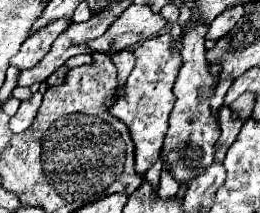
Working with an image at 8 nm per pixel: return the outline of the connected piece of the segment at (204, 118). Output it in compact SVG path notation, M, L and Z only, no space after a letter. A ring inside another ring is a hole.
M198 25L194 29L188 29L182 41L182 67L174 85L176 105L170 113L170 127L164 139L162 147L162 163L168 167L170 175L178 181L178 185L190 185L194 175L198 171L204 171L204 167L210 167L214 163L214 145L220 137L218 121L210 111L210 99L216 89L216 77L212 77L208 63L206 63L206 25Z

